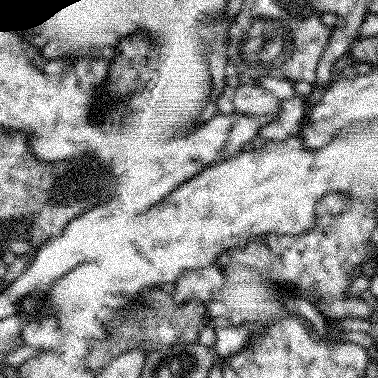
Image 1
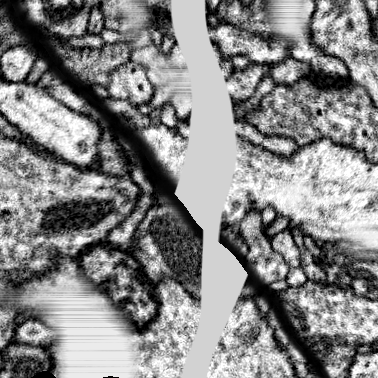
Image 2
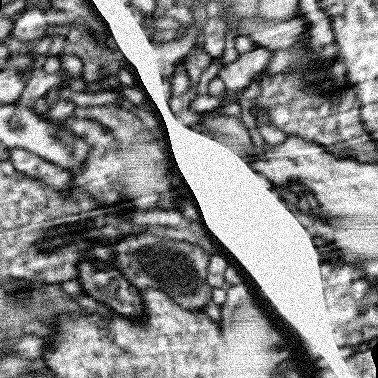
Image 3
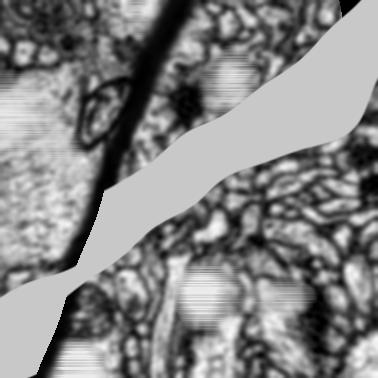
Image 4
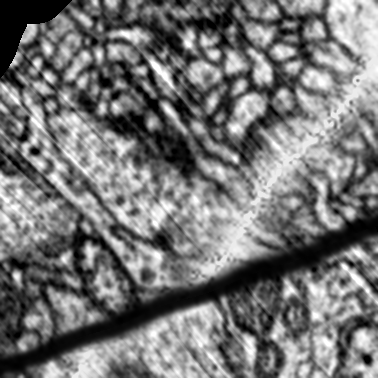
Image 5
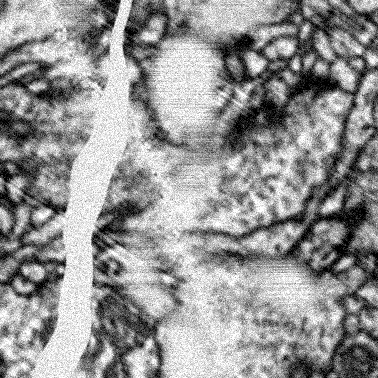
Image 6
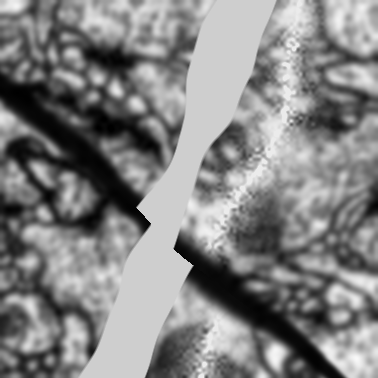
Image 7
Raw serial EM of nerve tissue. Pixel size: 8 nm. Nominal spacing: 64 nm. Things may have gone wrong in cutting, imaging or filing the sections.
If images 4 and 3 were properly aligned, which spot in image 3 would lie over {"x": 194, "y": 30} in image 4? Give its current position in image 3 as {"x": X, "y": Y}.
{"x": 59, "y": 123}

